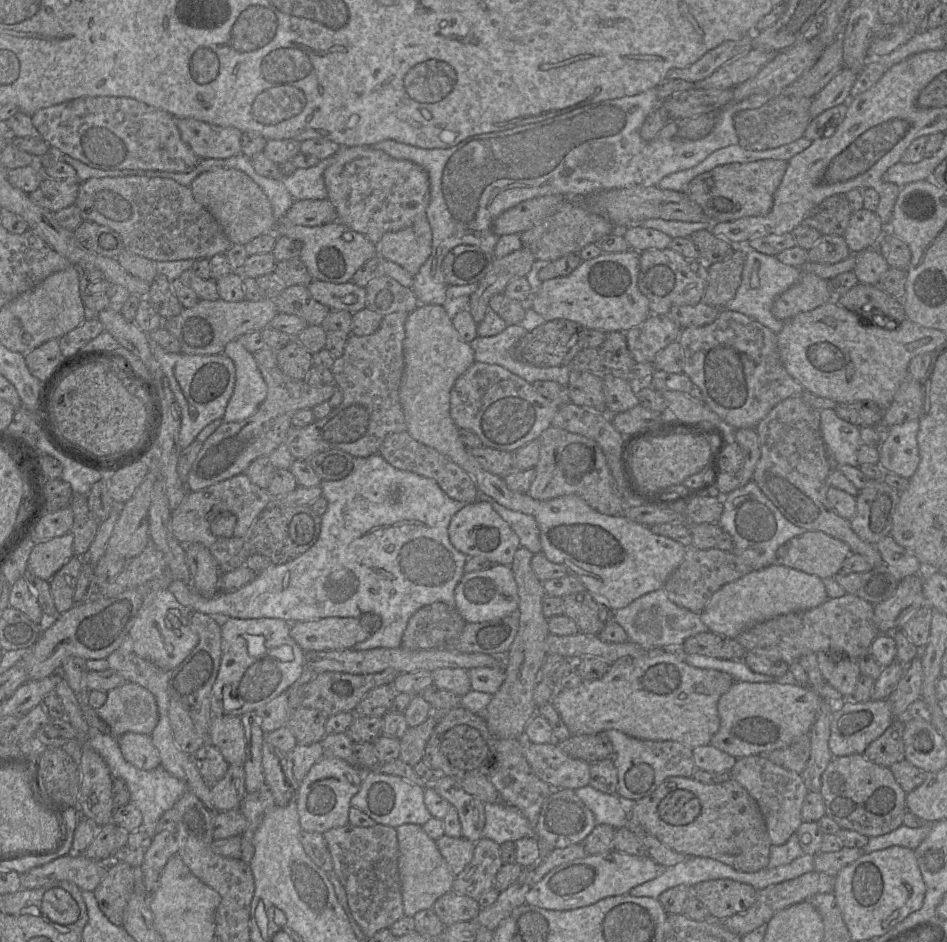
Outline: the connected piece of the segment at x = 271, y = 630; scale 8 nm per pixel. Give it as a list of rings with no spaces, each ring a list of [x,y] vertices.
[[[228,618],[222,623],[222,658],[210,699],[213,716],[241,717],[245,713],[255,712],[297,681],[305,667],[305,651],[291,637],[290,627],[290,622],[279,618]]]

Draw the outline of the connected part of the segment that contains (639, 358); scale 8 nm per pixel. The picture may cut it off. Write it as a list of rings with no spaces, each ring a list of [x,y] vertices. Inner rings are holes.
[[[650,314],[641,324],[626,333],[627,347],[635,362],[653,363],[656,354],[672,342],[678,341],[681,329],[665,314]]]

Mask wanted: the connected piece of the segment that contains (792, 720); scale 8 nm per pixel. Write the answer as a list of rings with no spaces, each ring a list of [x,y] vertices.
[[[786,677],[777,682],[734,682],[718,701],[720,727],[710,745],[735,757],[767,755],[792,744],[814,724],[822,698],[811,688],[802,687]]]

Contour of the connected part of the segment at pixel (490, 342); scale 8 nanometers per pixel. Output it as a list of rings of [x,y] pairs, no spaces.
[[[533,322],[507,325],[497,335],[477,336],[469,343],[474,351],[475,361],[501,366],[530,384],[539,380],[554,381],[567,387],[570,365],[541,368],[517,361],[511,357],[511,347],[532,329],[532,324]]]

